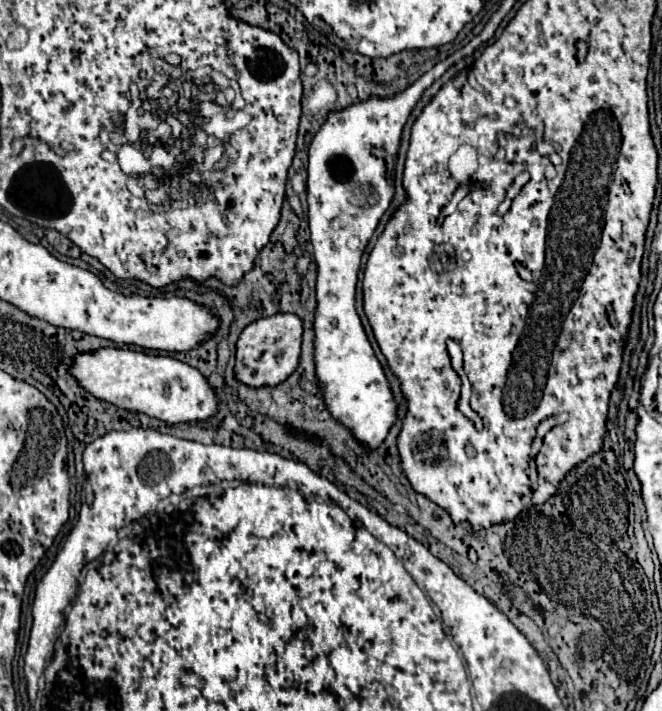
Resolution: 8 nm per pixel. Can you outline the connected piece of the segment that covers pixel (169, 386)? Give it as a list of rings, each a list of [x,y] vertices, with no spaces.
[[[100,348],[94,352],[80,352],[72,358],[72,364],[68,368],[70,376],[84,388],[88,394],[92,394],[98,400],[110,402],[118,408],[124,408],[128,412],[142,412],[146,416],[158,418],[168,424],[178,424],[178,422],[192,422],[192,420],[206,420],[216,414],[218,408],[218,398],[202,378],[202,374],[188,366],[186,362],[180,362],[170,356],[148,356],[136,350],[128,348]]]

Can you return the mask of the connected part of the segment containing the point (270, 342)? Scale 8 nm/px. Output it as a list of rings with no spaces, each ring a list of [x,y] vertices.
[[[274,314],[270,318],[260,318],[248,324],[236,342],[236,380],[250,386],[278,386],[284,382],[298,366],[302,340],[302,322],[296,314]]]

